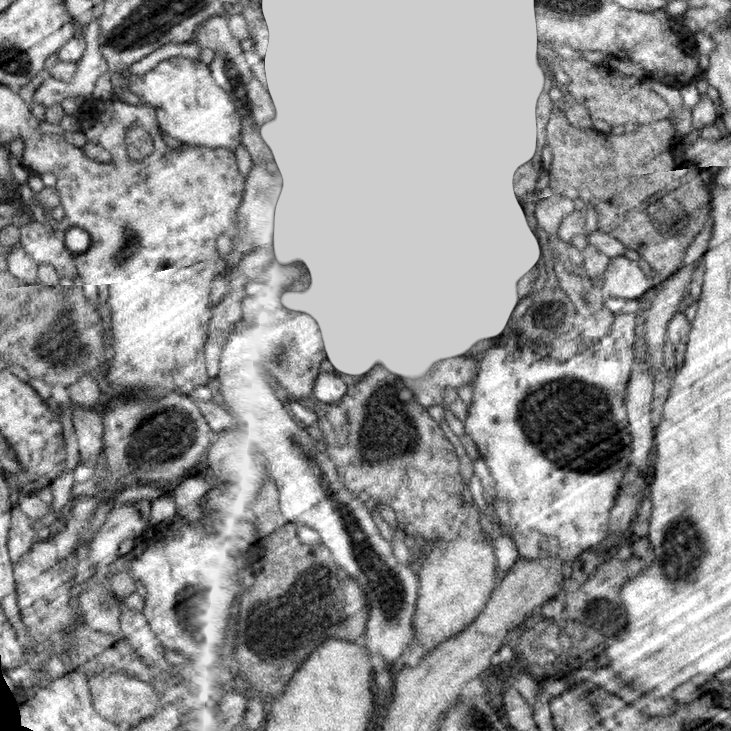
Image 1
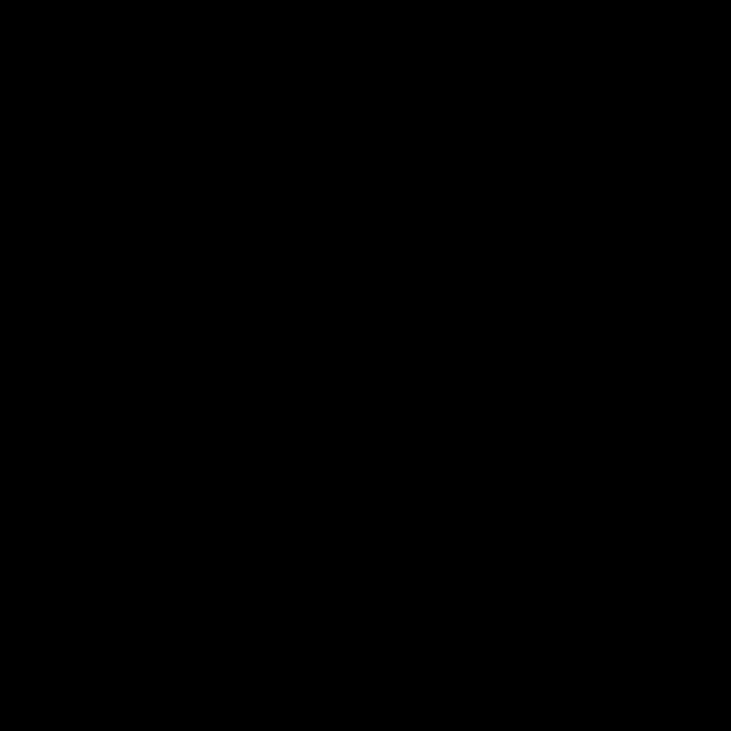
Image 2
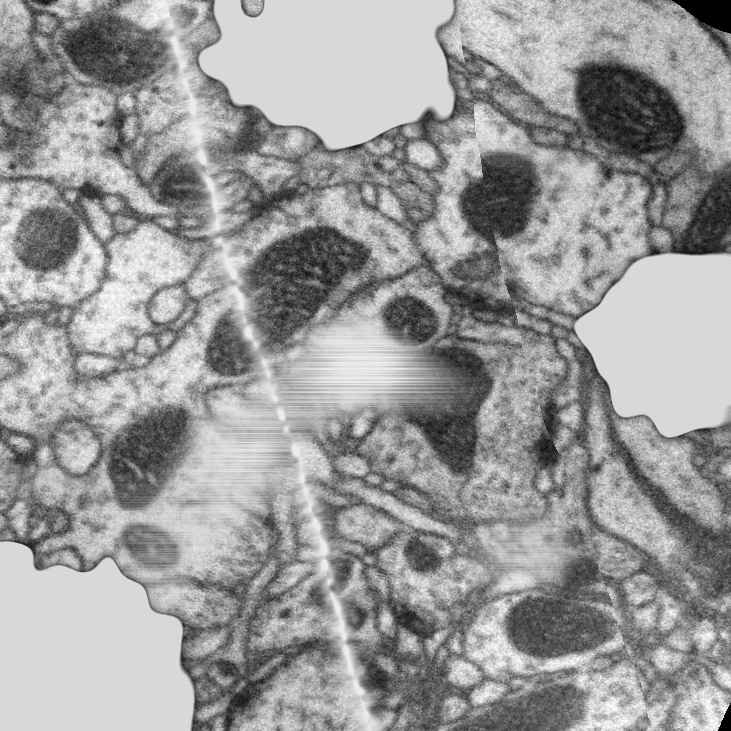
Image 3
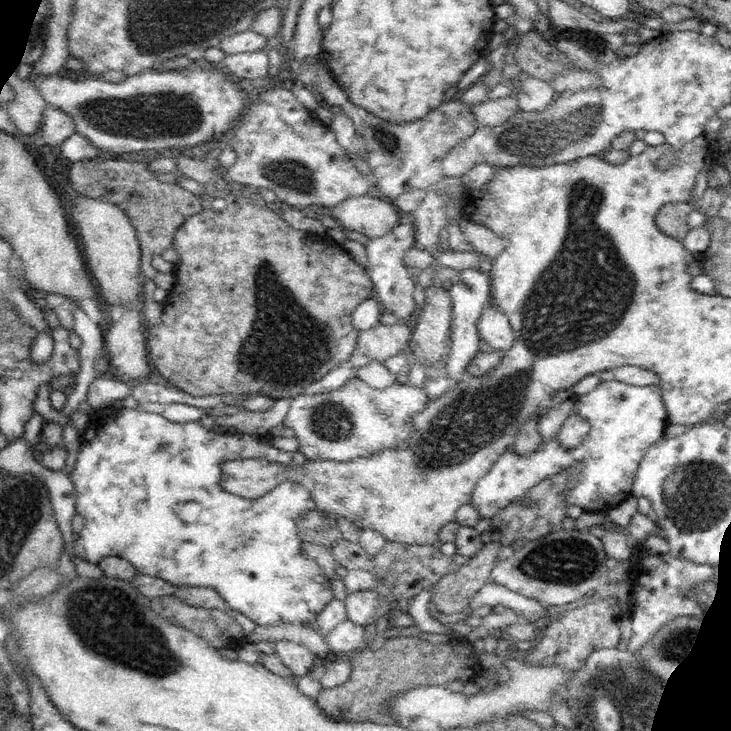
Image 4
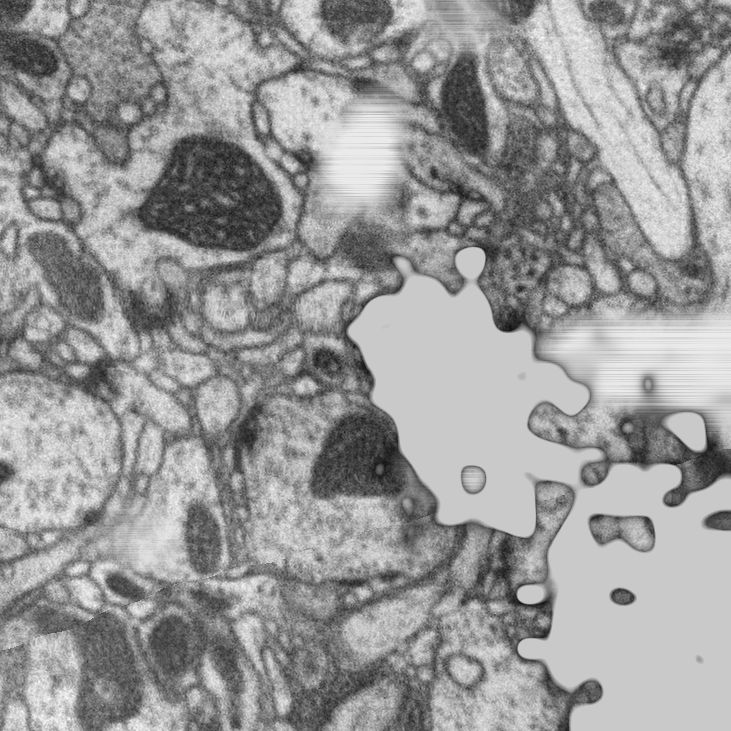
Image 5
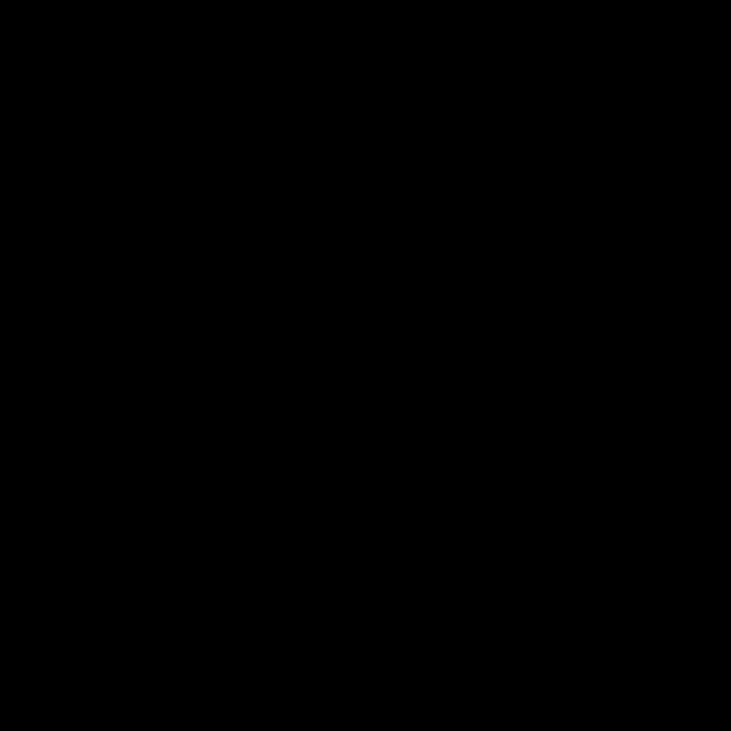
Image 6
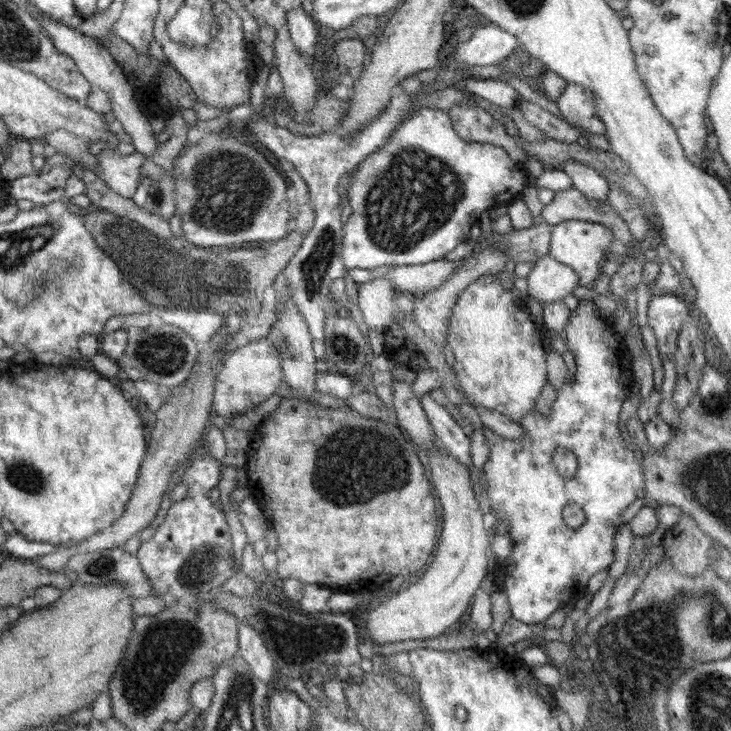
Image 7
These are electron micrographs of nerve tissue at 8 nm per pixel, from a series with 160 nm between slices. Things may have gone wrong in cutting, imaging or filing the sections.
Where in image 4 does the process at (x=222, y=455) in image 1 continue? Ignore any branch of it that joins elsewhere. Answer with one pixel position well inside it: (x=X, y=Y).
(x=372, y=218)

